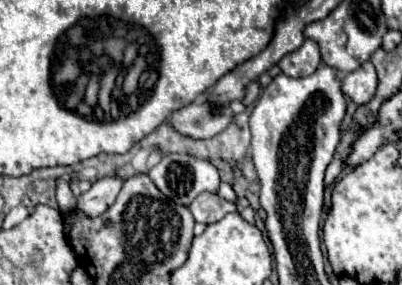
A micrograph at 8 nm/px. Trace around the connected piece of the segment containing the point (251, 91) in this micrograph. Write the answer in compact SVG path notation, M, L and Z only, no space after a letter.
M250 81L250 83L248 83L244 89L246 89L246 95L244 95L242 103L244 103L246 107L250 107L250 105L256 101L258 93L260 93L260 85L258 85L258 81Z

